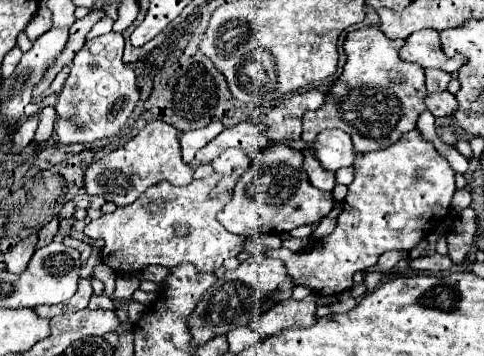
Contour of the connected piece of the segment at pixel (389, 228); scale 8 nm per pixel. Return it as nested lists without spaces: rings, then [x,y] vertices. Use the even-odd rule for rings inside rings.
[[[418,129],[406,133],[406,137],[402,137],[398,143],[390,145],[388,149],[356,155],[352,167],[354,167],[354,181],[348,185],[348,195],[342,213],[338,215],[338,225],[328,237],[320,239],[320,243],[314,245],[314,249],[302,253],[294,253],[286,247],[280,249],[262,247],[262,255],[280,259],[284,263],[294,285],[304,285],[318,295],[336,295],[348,291],[352,287],[352,275],[356,271],[368,271],[372,265],[376,265],[378,257],[386,251],[410,253],[414,247],[418,247],[418,243],[426,239],[428,229],[432,229],[434,223],[442,221],[448,215],[450,201],[456,191],[454,169],[436,151],[436,147],[420,135]]]

